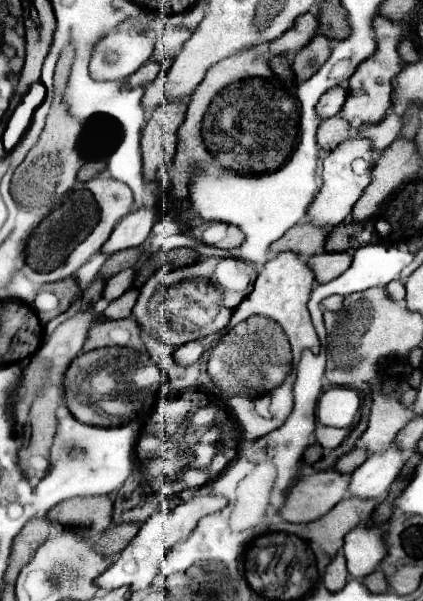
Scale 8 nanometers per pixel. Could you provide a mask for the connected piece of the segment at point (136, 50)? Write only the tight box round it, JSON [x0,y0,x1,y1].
[90,27,156,81]

